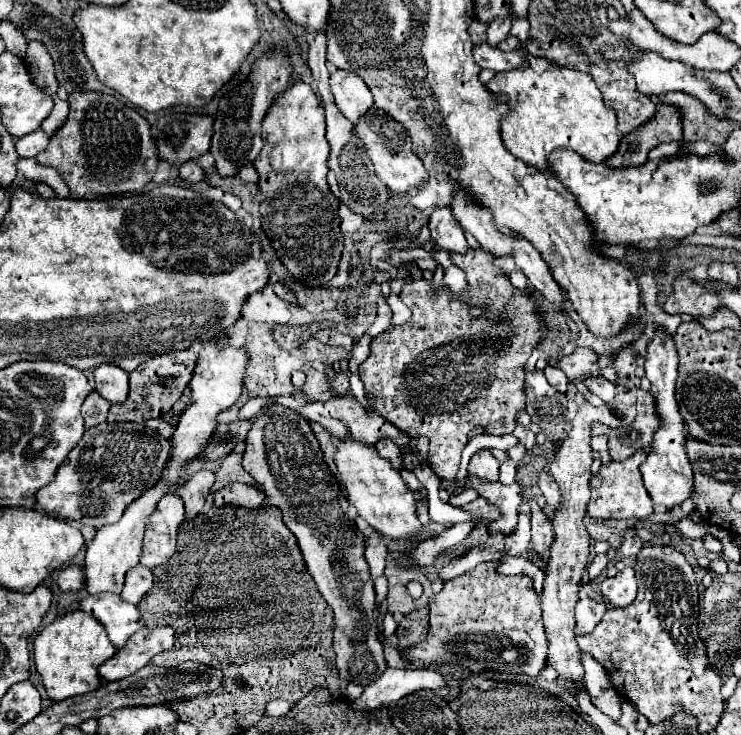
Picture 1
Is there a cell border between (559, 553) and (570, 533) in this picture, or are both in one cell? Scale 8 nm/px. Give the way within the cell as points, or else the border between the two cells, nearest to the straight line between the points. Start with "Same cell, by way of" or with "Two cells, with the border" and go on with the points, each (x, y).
Same cell, by way of (560, 542)

